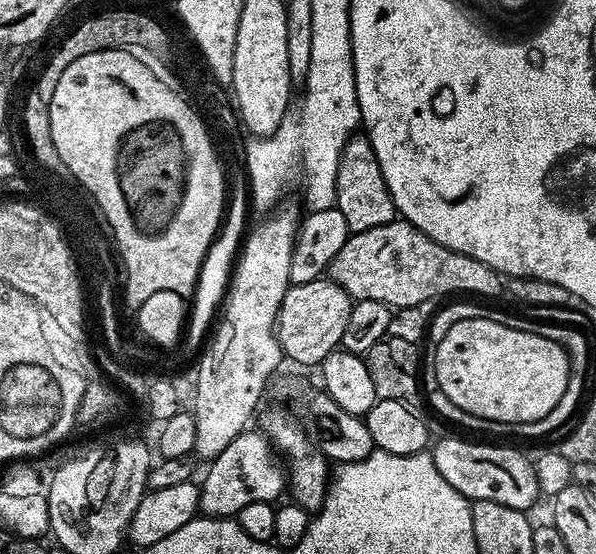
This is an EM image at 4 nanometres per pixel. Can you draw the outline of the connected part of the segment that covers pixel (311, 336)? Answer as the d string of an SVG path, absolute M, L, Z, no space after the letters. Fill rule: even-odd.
M318 279L306 285L290 285L277 312L277 342L282 354L297 365L320 366L341 344L347 319L355 302L334 281Z

